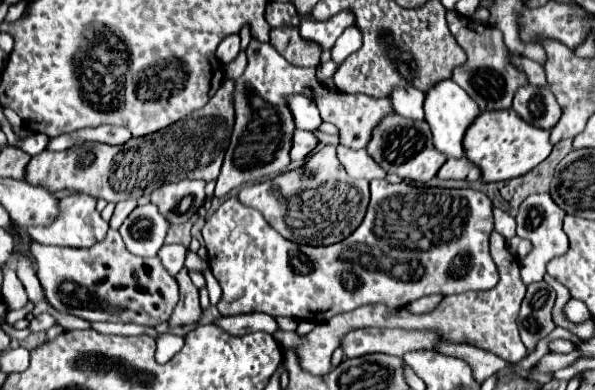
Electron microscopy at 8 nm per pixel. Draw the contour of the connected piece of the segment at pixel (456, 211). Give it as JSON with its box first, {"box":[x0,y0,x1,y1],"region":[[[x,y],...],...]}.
{"box":[203,180,499,322],"region":[[[371,180],[371,202],[361,226],[339,244],[315,248],[285,240],[265,222],[259,210],[247,208],[237,196],[231,196],[211,218],[207,218],[203,226],[209,268],[223,290],[217,308],[225,316],[263,312],[269,316],[325,322],[335,314],[349,312],[371,302],[403,308],[429,294],[449,296],[469,290],[491,290],[499,282],[497,266],[489,254],[489,236],[493,232],[491,208],[491,200],[483,192],[471,188],[425,188],[411,186],[407,182],[389,184],[387,180]]]}

